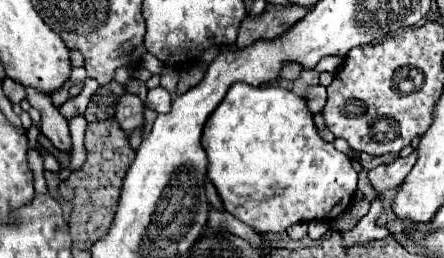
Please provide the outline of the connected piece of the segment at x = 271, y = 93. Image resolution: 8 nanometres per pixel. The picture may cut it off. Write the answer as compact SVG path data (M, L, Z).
M244 82L232 84L204 126L202 146L208 156L208 178L216 186L224 208L260 234L284 232L296 222L334 220L346 212L356 192L358 174L350 158L320 138L306 102L278 86L254 88Z

